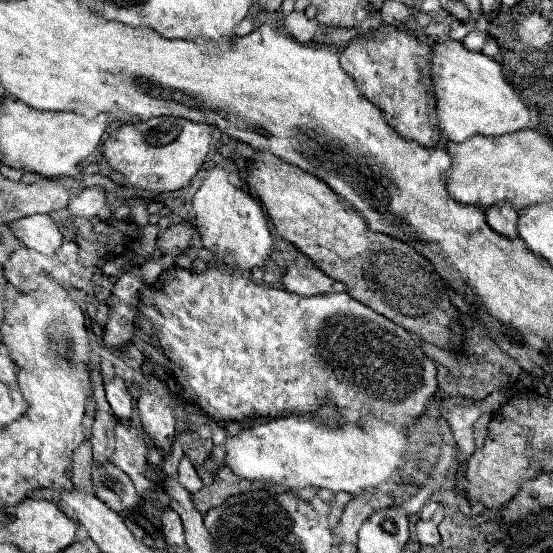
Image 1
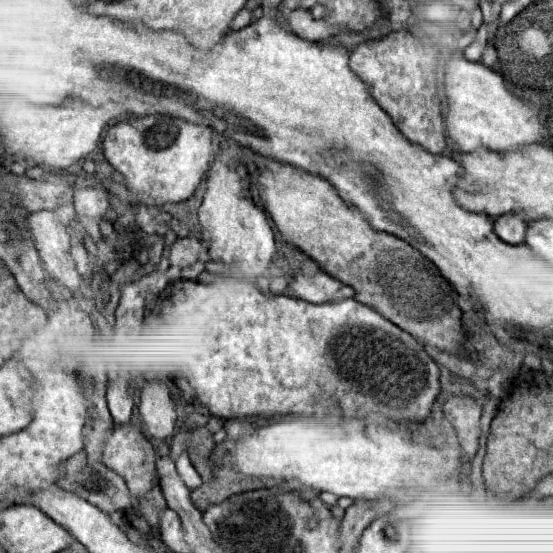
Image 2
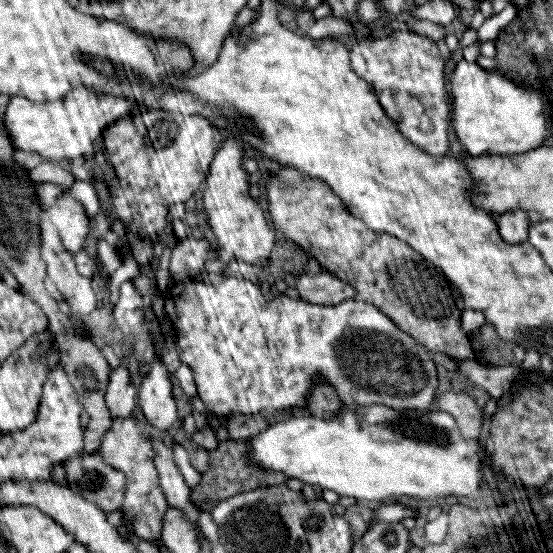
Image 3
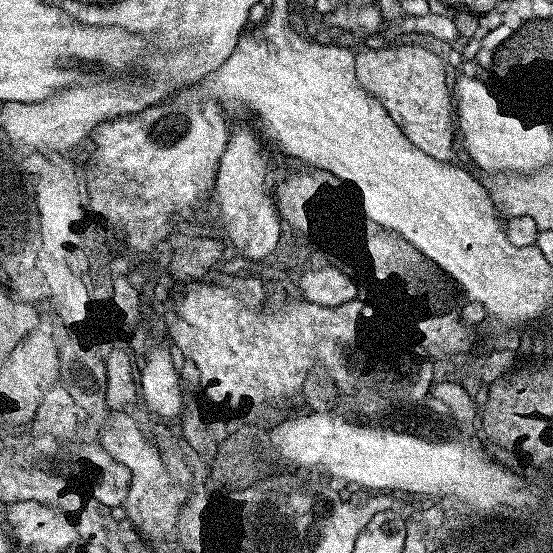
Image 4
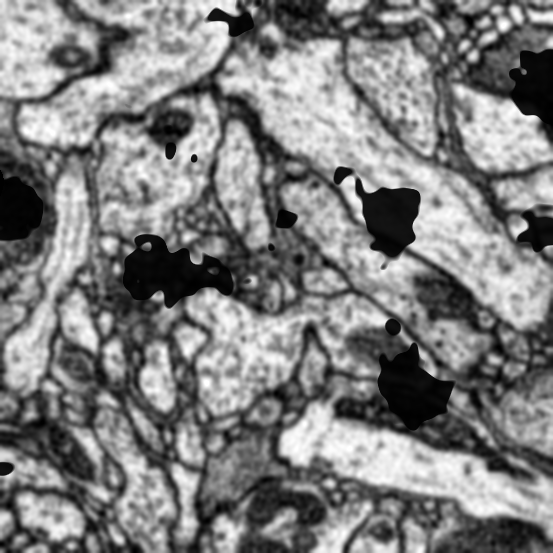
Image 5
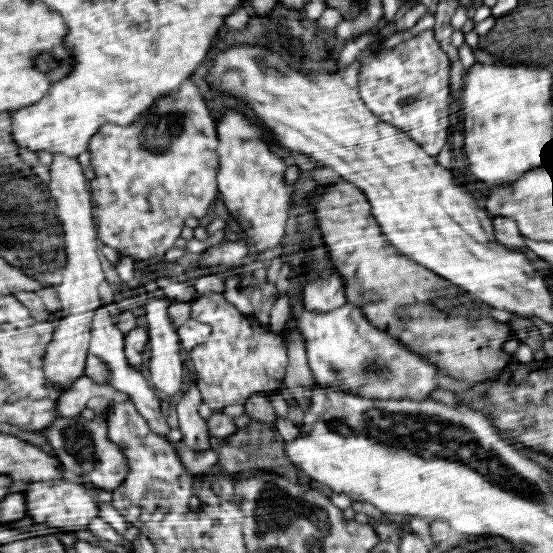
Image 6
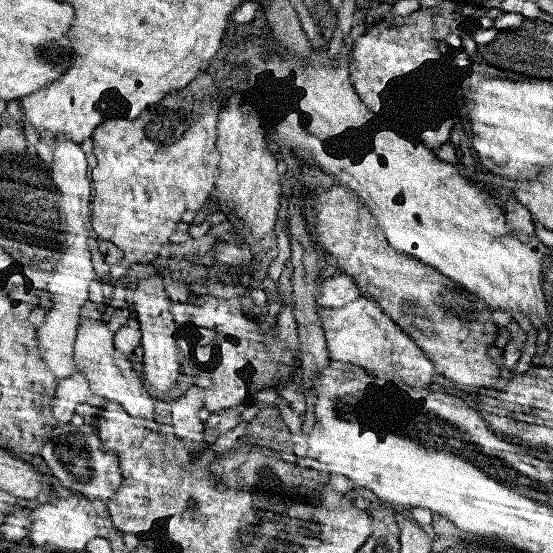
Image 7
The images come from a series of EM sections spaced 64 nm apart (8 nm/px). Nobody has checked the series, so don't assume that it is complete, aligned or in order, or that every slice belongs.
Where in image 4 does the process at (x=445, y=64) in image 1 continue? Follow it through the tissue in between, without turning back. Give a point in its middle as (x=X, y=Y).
(x=503, y=134)

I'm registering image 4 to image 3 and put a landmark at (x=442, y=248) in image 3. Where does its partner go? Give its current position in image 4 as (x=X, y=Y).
(x=446, y=247)

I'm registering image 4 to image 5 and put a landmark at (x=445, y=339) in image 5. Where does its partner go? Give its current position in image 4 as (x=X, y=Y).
(x=440, y=336)

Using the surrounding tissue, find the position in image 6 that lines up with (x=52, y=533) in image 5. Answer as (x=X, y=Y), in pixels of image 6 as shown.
(x=54, y=525)

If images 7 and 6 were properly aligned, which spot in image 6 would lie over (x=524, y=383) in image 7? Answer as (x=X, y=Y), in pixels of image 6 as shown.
(x=539, y=377)

